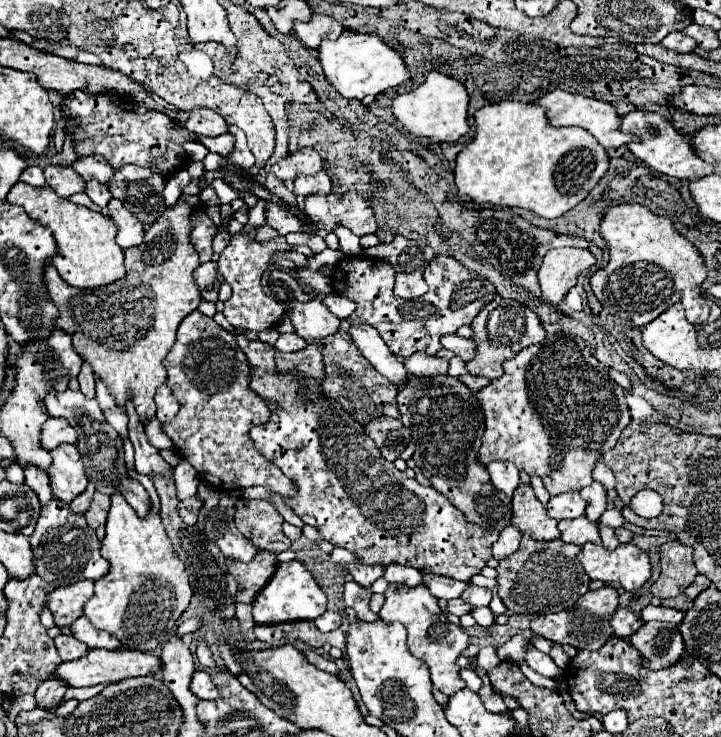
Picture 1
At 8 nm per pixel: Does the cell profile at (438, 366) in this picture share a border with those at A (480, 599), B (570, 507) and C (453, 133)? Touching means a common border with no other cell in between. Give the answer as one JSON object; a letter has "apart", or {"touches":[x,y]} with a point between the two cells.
{"A":"apart","B":"apart","C":"apart"}

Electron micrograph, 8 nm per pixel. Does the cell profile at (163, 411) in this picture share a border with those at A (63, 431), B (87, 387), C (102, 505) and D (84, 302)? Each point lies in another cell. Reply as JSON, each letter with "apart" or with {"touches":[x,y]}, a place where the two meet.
{"A":"apart","B":"apart","C":"apart","D":{"touches":[154,397]}}

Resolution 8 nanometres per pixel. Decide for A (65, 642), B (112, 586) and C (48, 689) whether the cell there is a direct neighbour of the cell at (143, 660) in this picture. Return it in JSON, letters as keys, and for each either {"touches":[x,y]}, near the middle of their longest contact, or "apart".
{"A":{"touches":[76,659]},"B":{"touches":[140,650]},"C":{"touches":[62,679]}}

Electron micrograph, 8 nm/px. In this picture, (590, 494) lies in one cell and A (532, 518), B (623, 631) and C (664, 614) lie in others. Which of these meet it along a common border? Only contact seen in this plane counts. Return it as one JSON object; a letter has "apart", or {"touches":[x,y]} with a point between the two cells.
{"A":"apart","B":"apart","C":"apart"}

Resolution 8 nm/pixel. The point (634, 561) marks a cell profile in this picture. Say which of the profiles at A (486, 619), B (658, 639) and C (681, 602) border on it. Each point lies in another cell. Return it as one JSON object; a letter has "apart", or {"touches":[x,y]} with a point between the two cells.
{"A":"apart","B":"apart","C":"apart"}

